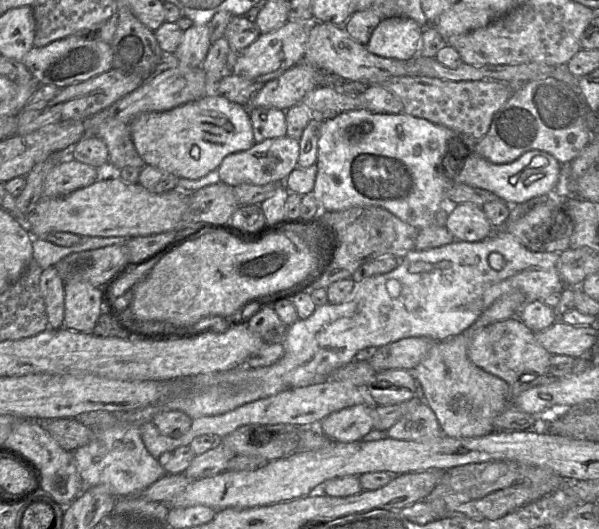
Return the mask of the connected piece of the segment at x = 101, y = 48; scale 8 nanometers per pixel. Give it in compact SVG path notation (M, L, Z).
M71 35L44 47L32 47L21 63L30 71L39 85L65 88L86 81L113 68L113 50L110 43Z

